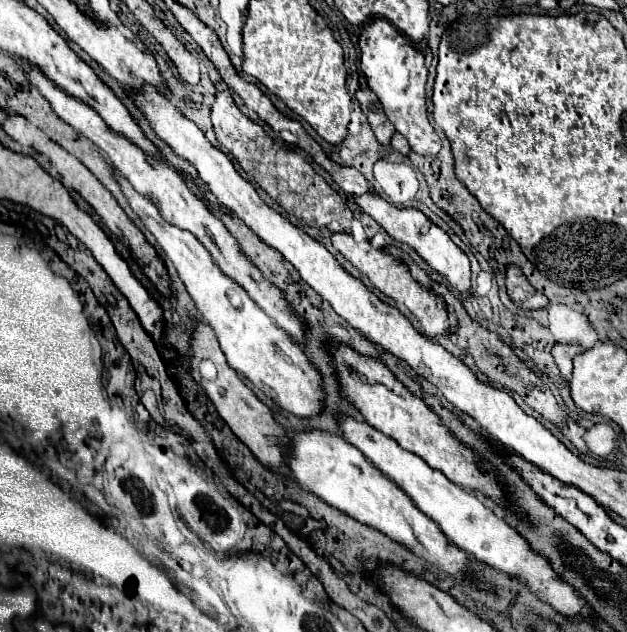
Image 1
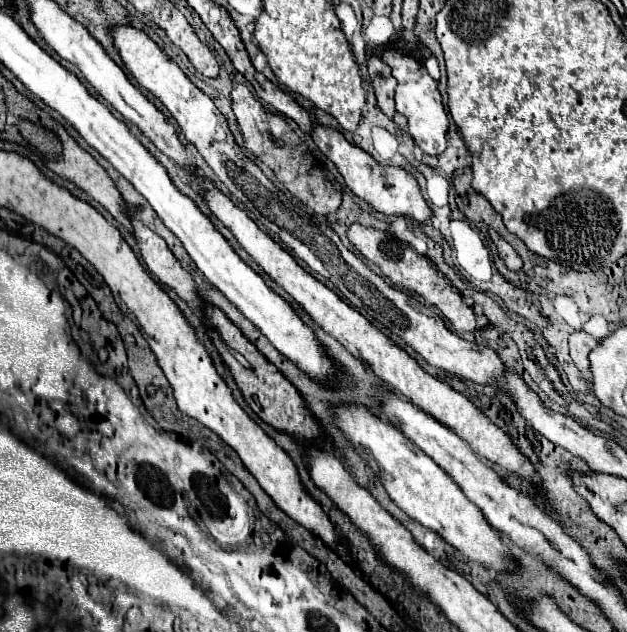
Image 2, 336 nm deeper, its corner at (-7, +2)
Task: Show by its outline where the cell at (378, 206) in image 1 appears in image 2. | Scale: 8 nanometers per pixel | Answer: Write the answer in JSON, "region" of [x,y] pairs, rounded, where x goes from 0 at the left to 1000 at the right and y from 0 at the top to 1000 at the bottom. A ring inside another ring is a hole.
{"region":[[[502,198],[502,214],[499,223],[506,226],[506,233],[512,236],[512,242],[534,258],[534,264],[541,267],[544,280],[550,283],[550,293],[569,309],[576,312],[582,321],[589,321],[598,334],[617,340],[617,343],[633,343],[633,340],[649,340],[656,347],[662,347],[665,353],[678,356],[681,350],[687,350],[694,340],[687,334],[687,328],[678,321],[665,286],[643,267],[636,264],[624,264],[624,261],[608,261],[601,258],[589,242],[582,242],[579,236],[573,236],[569,229],[557,226],[541,207],[534,204],[522,204],[515,198]]]}

